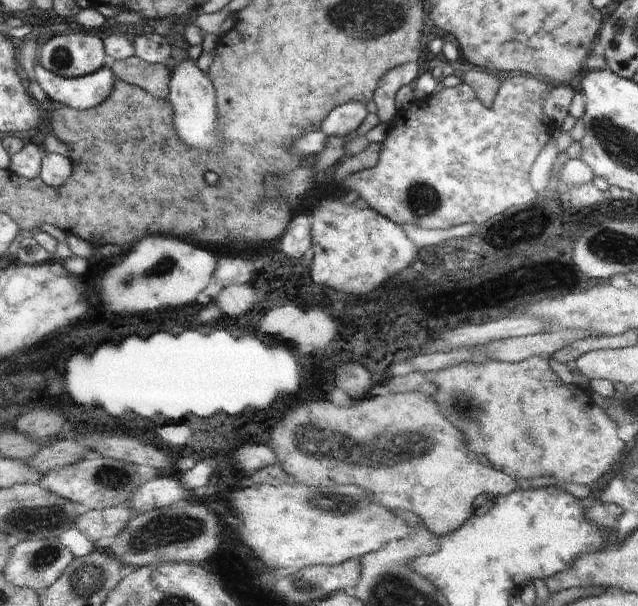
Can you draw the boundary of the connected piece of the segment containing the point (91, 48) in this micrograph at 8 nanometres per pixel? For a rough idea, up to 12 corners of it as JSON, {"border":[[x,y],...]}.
{"border":[[75,32],[46,41],[39,59],[58,75],[100,71],[101,35]]}

